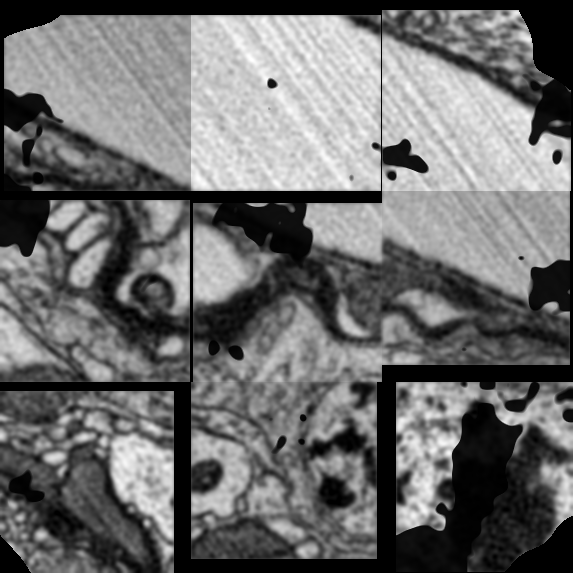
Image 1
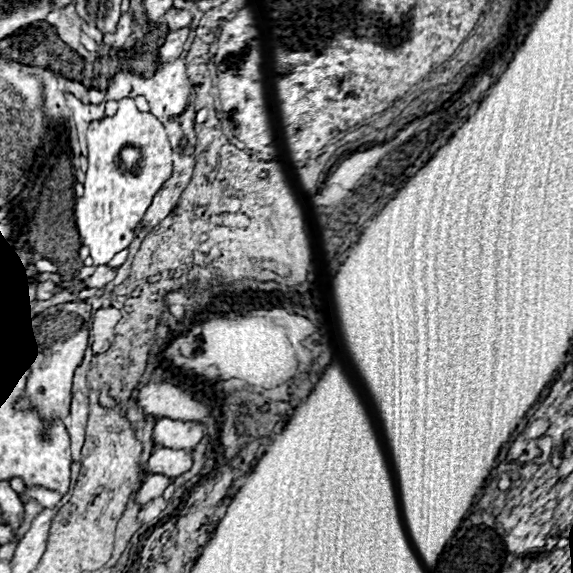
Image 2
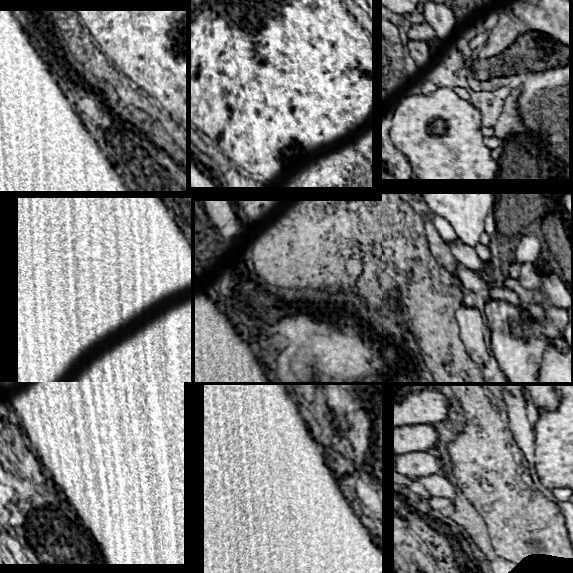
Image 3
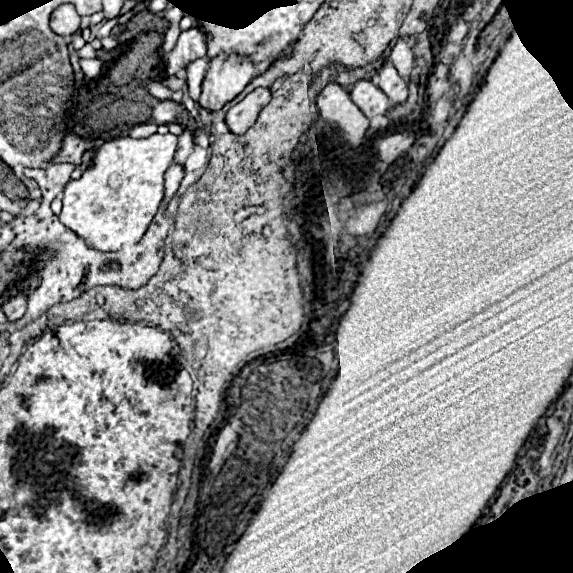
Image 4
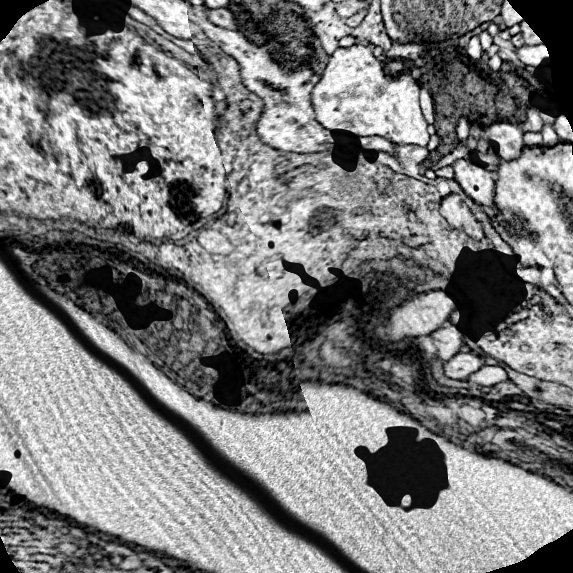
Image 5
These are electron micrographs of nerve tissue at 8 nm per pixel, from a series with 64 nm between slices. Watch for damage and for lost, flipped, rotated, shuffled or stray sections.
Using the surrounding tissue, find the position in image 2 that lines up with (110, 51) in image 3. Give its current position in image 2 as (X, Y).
(464, 35)

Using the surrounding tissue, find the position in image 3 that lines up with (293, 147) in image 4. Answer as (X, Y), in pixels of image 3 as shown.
(417, 355)

